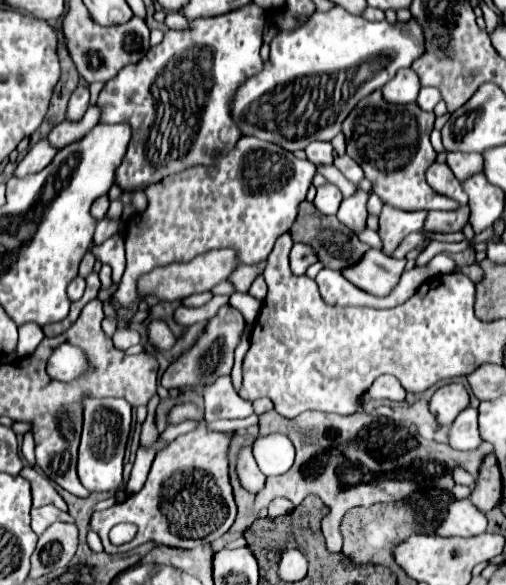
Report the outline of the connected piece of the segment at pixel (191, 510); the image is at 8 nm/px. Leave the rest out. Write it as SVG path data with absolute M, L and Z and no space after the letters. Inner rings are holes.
M200 422L200 426L184 436L178 436L168 448L164 448L162 452L156 454L156 460L150 468L148 480L144 484L144 488L136 494L130 494L122 504L114 504L112 508L106 508L102 512L94 512L92 520L90 520L90 528L100 536L104 550L108 552L128 552L144 542L156 542L156 544L164 544L164 546L172 546L172 548L180 548L180 550L190 550L196 548L200 544L204 544L208 538L198 538L198 534L226 534L228 528L232 526L234 518L236 518L236 504L234 504L234 496L232 496L232 488L228 482L228 462L226 462L226 448L230 442L230 434L220 434L220 432L212 432L206 428L206 422ZM120 522L132 522L138 526L136 536L122 546L114 546L108 540L108 532L112 526L120 524Z

